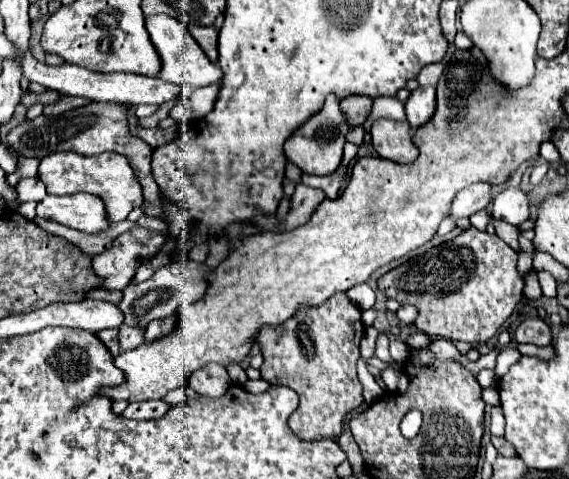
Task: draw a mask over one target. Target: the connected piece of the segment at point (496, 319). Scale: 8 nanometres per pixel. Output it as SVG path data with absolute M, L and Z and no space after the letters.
M467 228L451 242L409 258L377 280L379 290L399 304L417 308L413 326L453 342L487 342L515 312L523 298L523 278L517 272L517 252L499 236Z

